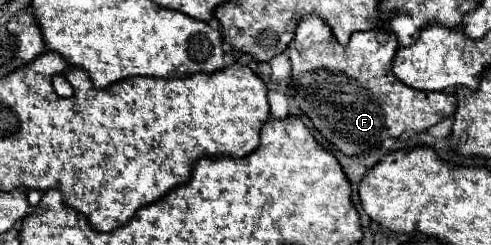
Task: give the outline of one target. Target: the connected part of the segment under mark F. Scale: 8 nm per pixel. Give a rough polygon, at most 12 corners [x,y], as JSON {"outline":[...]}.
{"outline":[[319,17],[287,47],[297,109],[343,155],[423,133],[455,97],[393,71],[397,39],[343,47]]}

